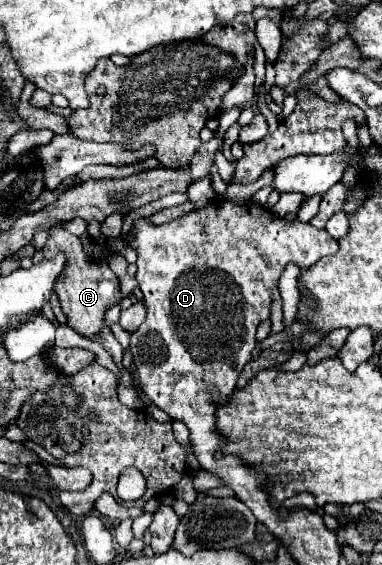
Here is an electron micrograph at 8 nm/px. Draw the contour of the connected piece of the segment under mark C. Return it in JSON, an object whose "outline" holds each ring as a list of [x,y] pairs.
{"outline":[[[62,224],[48,230],[50,238],[44,246],[44,258],[54,258],[58,252],[66,254],[66,268],[56,280],[56,294],[62,310],[68,316],[68,326],[86,338],[94,338],[104,328],[104,312],[120,302],[120,282],[108,264],[94,264],[86,258],[78,236],[64,230]]]}

